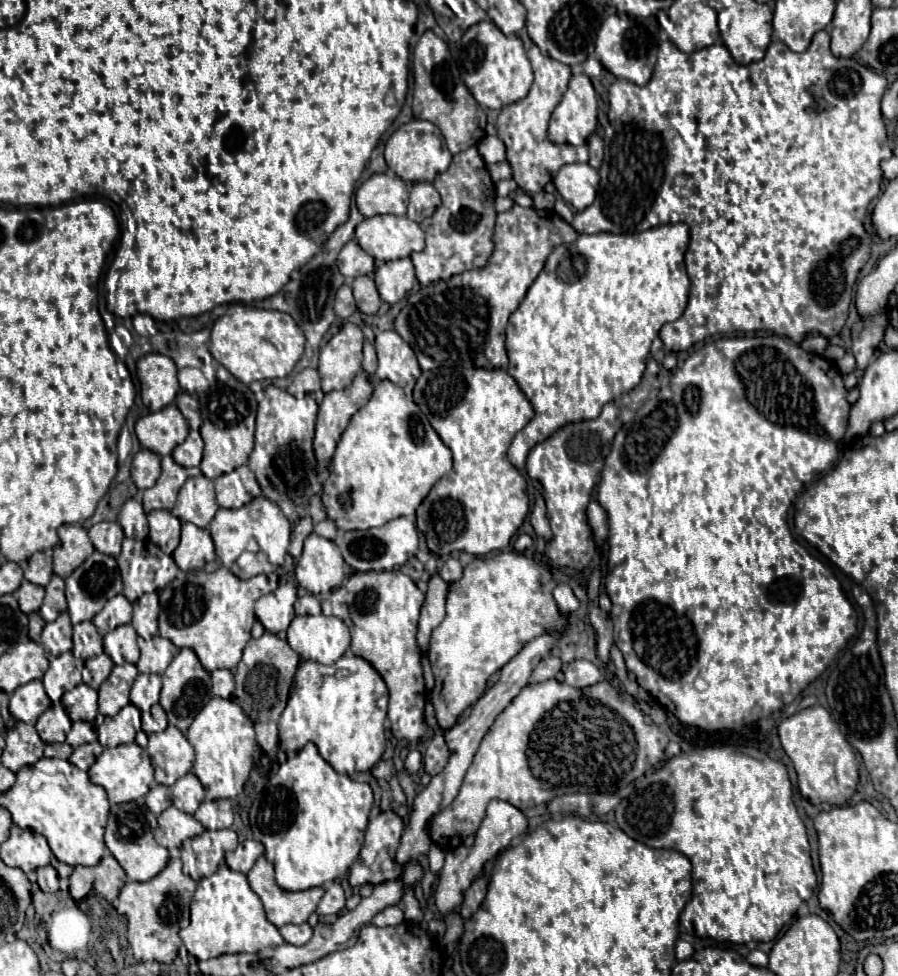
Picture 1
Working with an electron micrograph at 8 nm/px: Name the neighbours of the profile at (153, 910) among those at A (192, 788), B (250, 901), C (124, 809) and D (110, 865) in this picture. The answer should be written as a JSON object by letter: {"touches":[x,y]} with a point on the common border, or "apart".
{"A":"apart","B":{"touches":[189,912]},"C":{"touches":[153,876]},"D":{"touches":[119,892]}}

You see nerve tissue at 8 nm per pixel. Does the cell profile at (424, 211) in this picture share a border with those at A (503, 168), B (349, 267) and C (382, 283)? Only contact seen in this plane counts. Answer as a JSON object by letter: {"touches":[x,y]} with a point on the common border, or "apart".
{"A":"apart","B":"apart","C":"apart"}

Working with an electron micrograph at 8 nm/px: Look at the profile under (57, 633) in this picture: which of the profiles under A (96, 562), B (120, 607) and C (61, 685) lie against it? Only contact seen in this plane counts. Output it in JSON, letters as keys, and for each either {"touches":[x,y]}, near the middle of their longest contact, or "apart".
{"A":{"touches":[69,618]},"B":"apart","C":{"touches":[60,653]}}

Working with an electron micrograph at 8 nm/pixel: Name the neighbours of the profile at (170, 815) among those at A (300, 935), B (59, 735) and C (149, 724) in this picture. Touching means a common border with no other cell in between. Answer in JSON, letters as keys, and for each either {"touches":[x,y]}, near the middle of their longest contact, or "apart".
{"A":"apart","B":"apart","C":"apart"}

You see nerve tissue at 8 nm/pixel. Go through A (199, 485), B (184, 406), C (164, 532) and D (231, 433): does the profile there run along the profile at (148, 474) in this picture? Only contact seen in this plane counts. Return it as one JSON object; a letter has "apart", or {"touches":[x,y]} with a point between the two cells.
{"A":"apart","B":"apart","C":"apart","D":"apart"}

